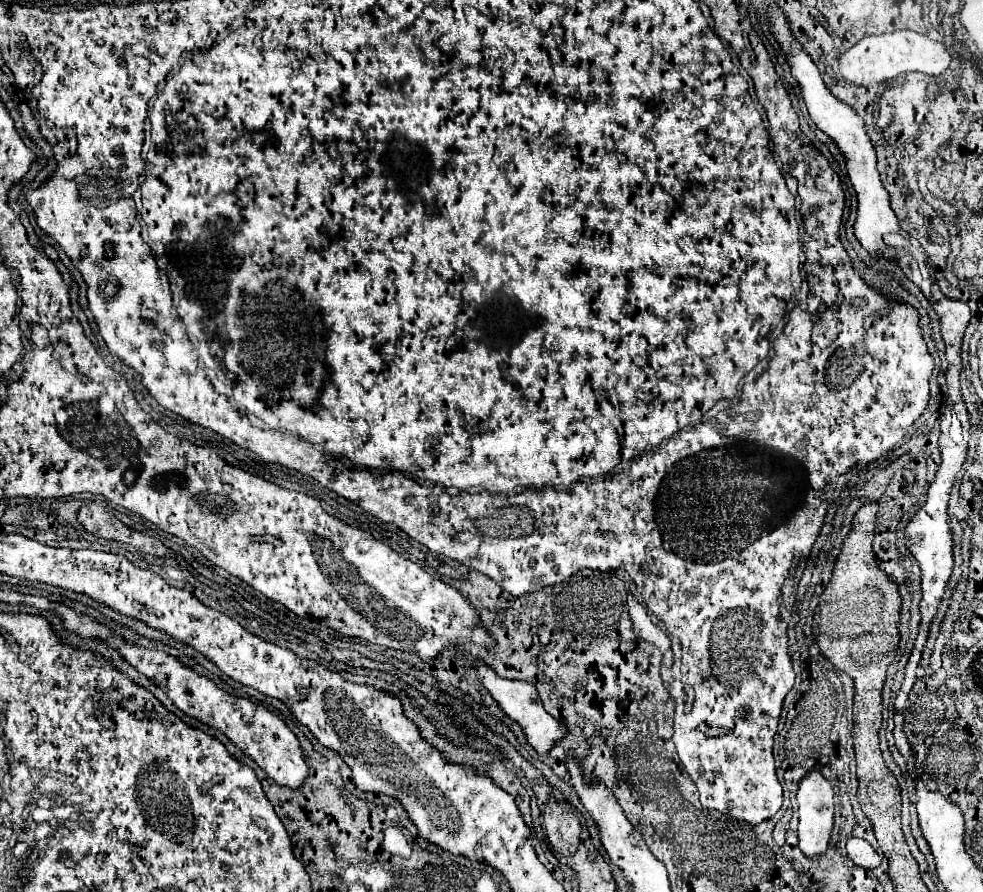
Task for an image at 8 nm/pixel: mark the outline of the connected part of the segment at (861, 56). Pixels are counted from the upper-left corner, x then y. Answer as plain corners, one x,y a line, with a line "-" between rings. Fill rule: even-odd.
893,31
885,35
867,35
863,37
857,45
847,49
839,59
837,59
837,71
843,79
855,83
855,85
871,85
871,83
881,83
887,79
893,79
903,73
911,71
921,71
927,75
941,75
947,71
951,65
951,53
941,41
933,41
927,35
921,35
917,31

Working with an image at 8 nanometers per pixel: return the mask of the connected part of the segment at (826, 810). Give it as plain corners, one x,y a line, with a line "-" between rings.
811,771
799,783
797,813
799,849
809,859
823,855
833,831
833,787
819,771

